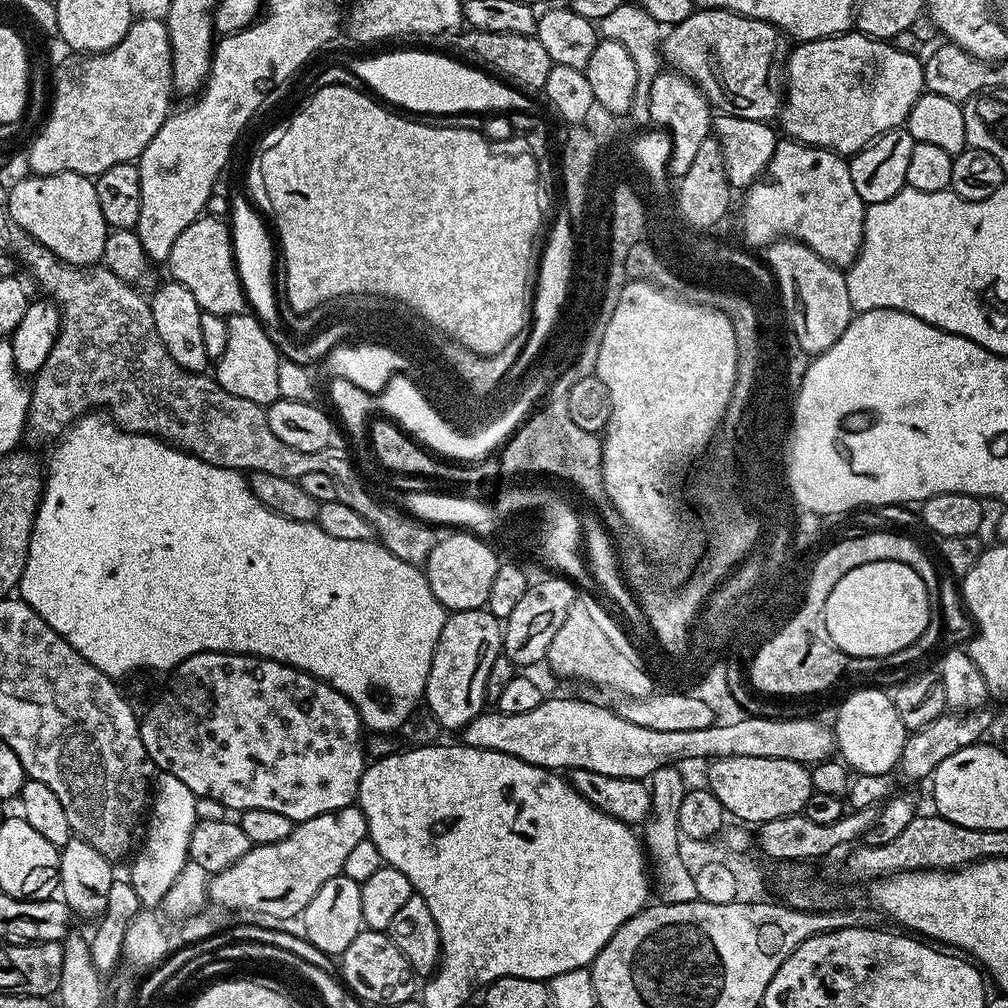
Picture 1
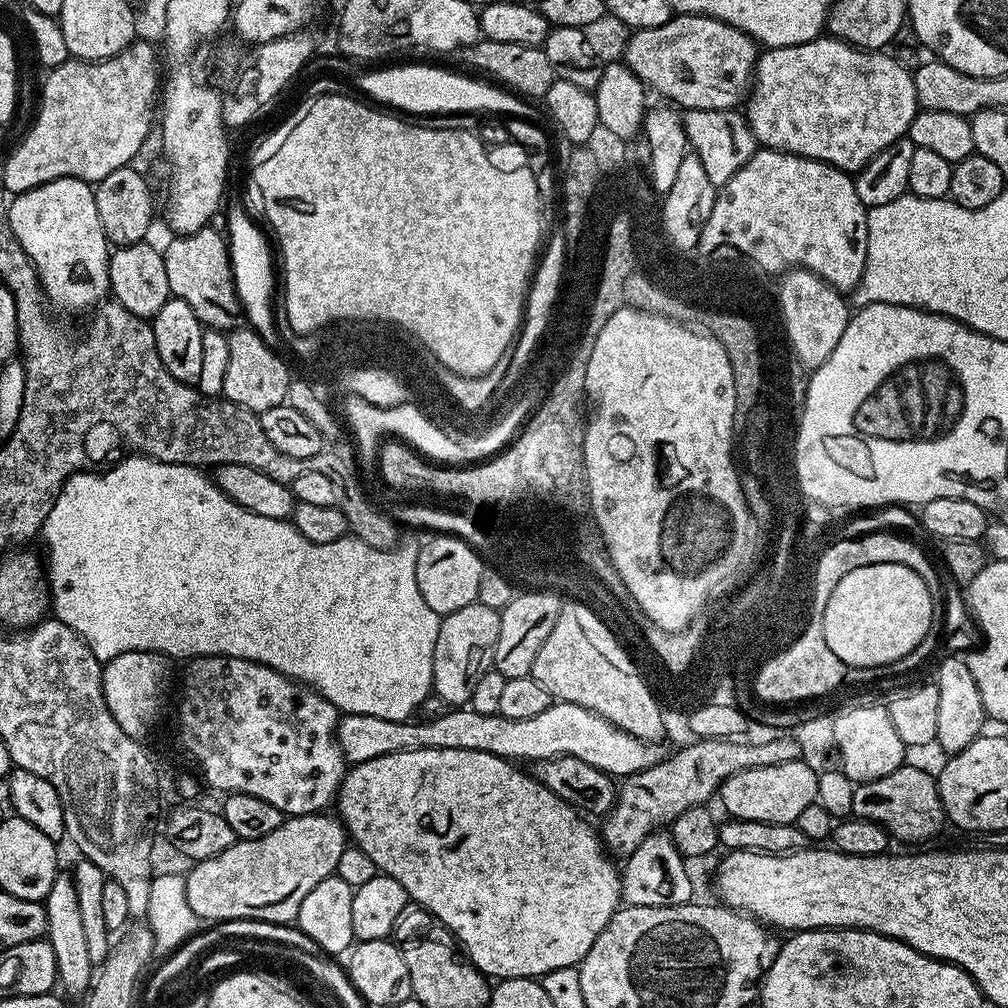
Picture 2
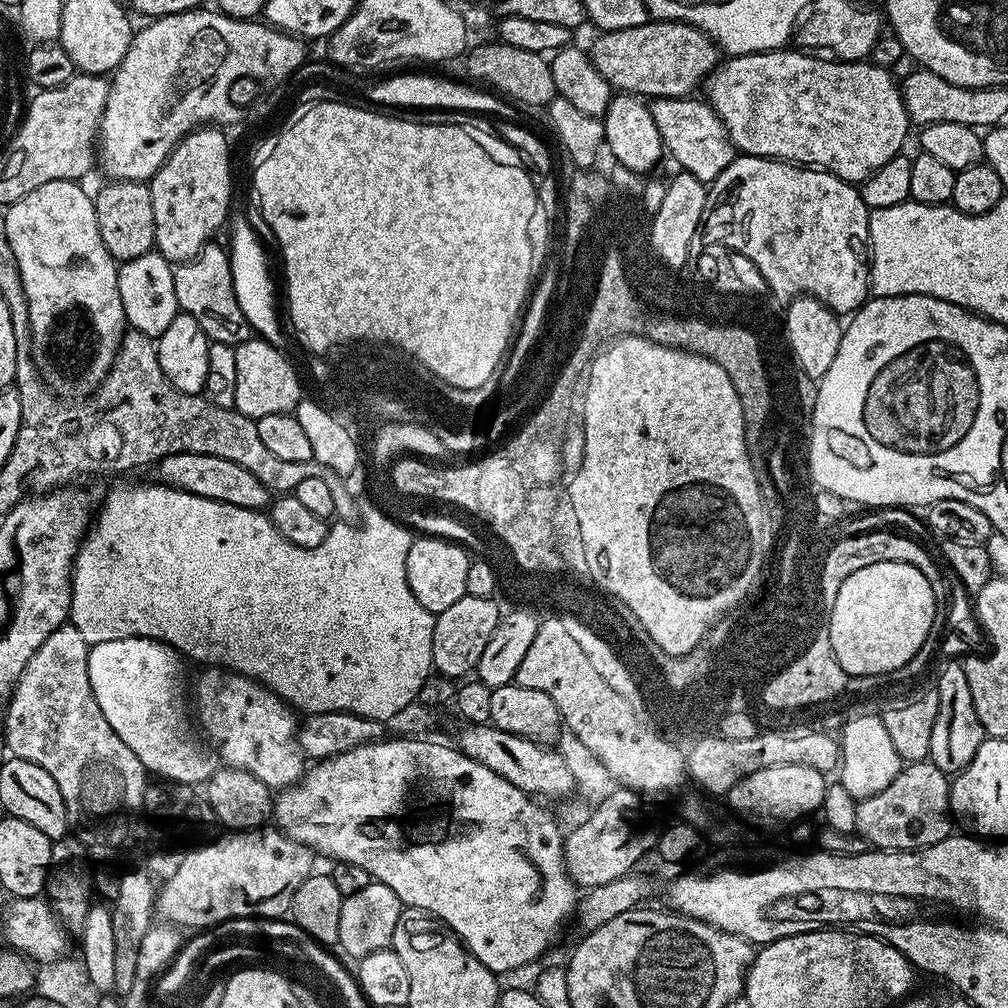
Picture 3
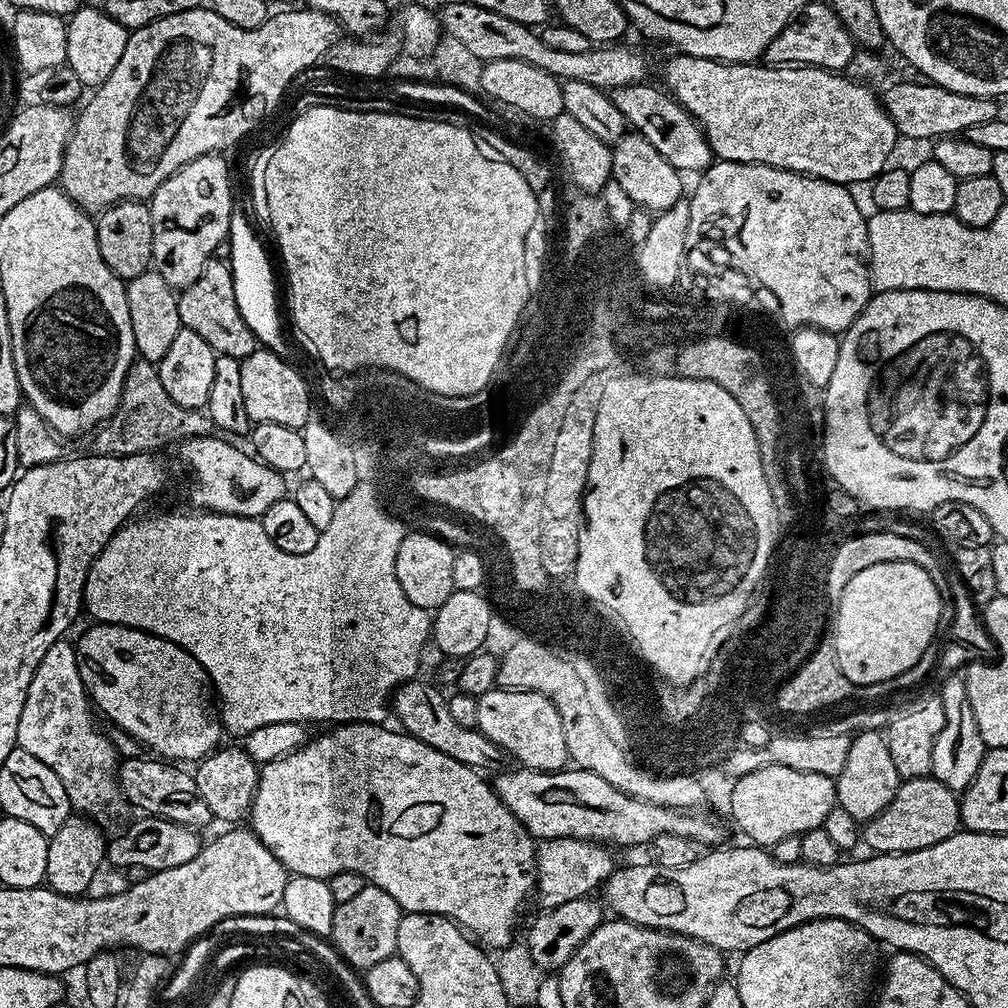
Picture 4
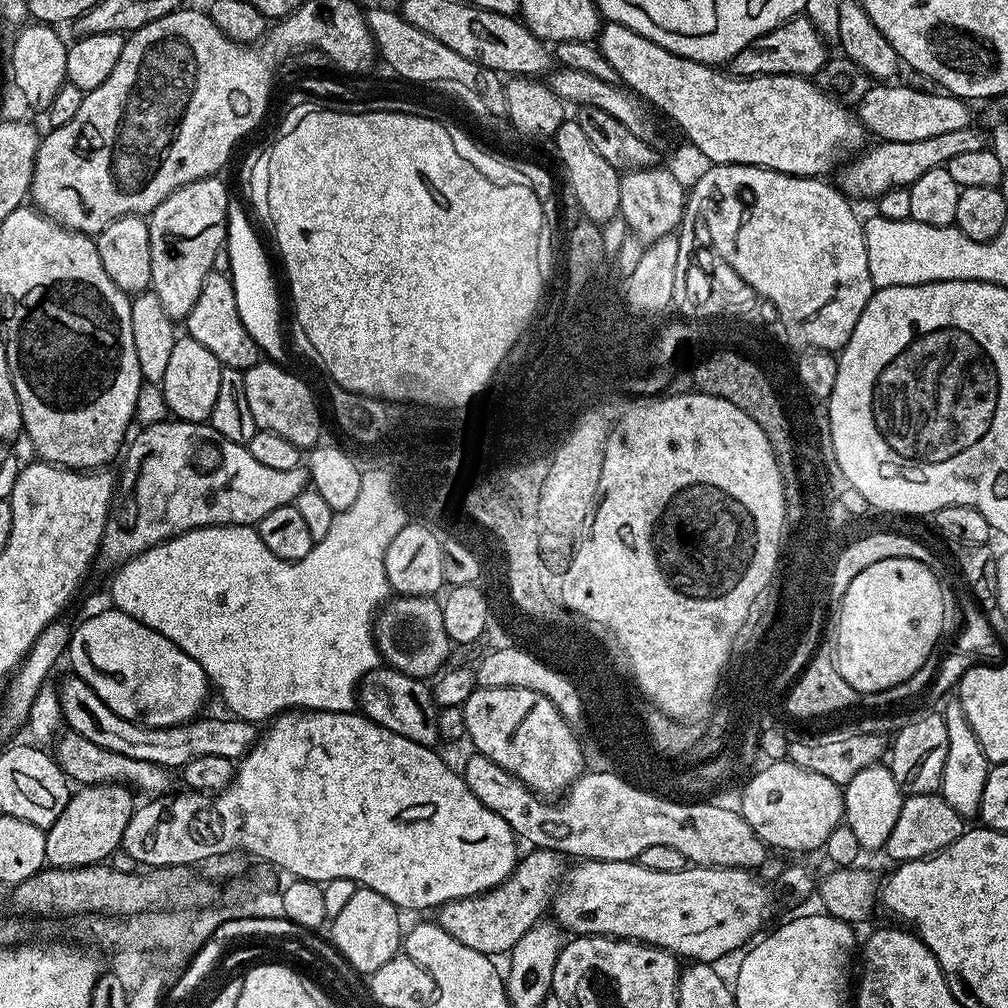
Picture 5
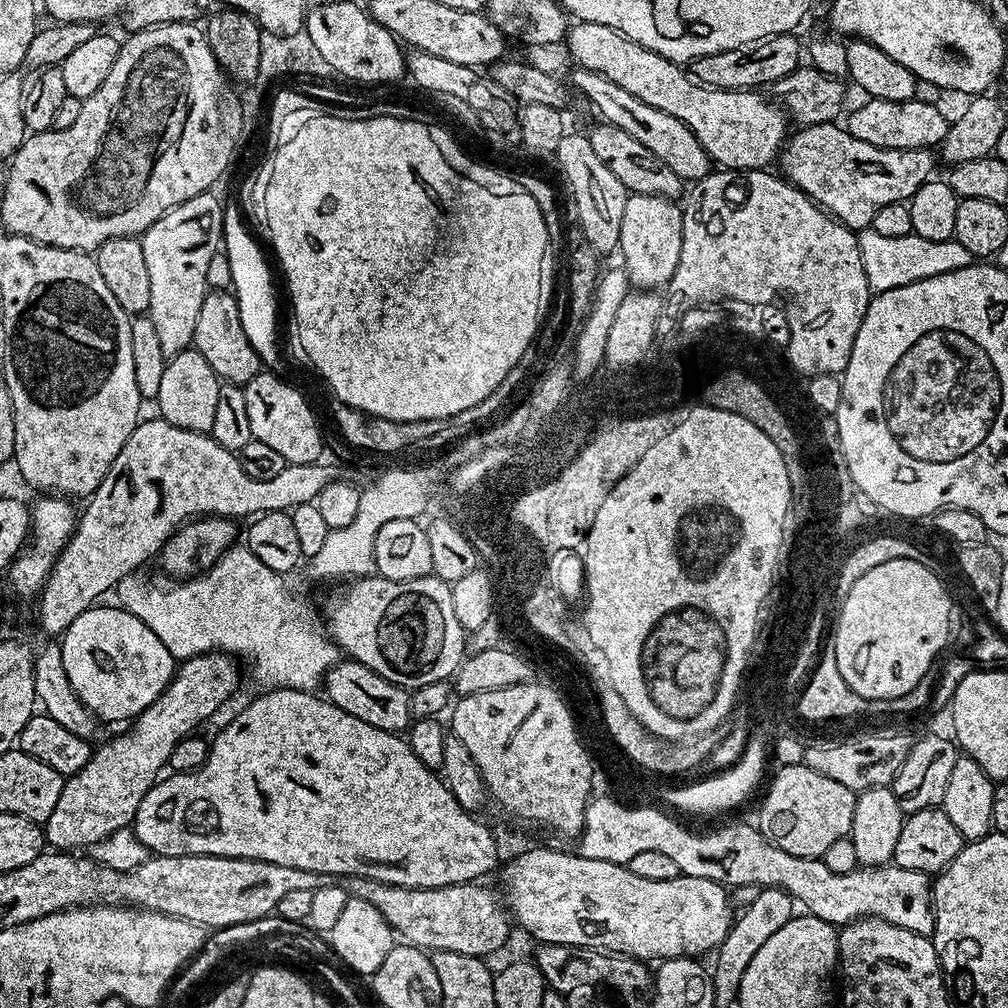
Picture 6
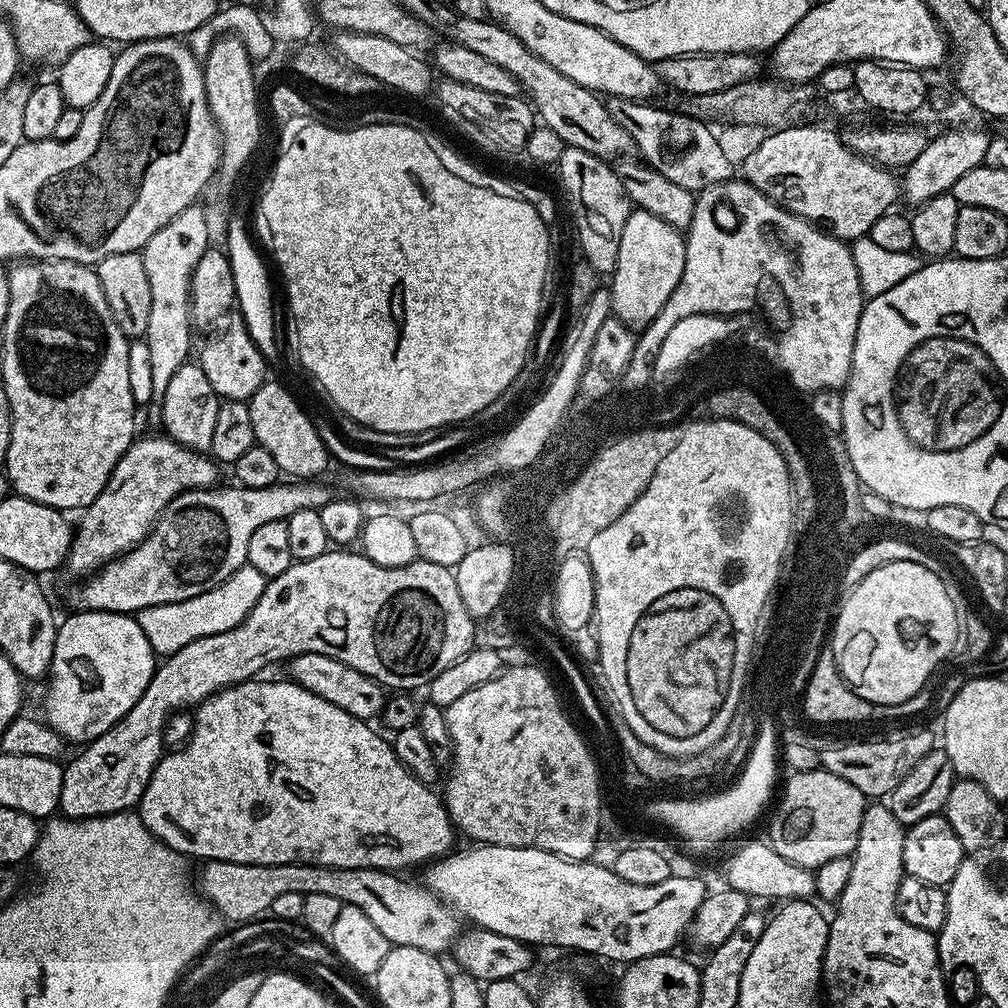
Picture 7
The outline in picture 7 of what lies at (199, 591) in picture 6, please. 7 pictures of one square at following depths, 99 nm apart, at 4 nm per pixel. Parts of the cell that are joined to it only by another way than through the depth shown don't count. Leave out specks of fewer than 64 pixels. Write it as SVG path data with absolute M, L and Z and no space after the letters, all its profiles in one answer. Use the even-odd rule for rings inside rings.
M247 566L239 568L226 582L217 588L206 590L206 594L198 594L194 598L186 598L182 602L154 606L139 613L138 619L146 638L150 642L157 657L172 656L182 646L194 642L194 638L202 638L210 634L222 634L234 630L254 610L254 602L262 598L266 578L258 574L258 570Z

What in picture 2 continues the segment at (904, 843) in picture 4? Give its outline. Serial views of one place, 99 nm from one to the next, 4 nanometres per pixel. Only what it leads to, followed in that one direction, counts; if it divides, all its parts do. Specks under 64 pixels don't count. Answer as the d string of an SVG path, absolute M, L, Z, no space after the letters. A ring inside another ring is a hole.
M911 762L894 770L894 774L886 774L886 778L856 784L852 816L880 824L893 841L905 840L908 844L932 840L946 825L937 777L924 768L915 768Z

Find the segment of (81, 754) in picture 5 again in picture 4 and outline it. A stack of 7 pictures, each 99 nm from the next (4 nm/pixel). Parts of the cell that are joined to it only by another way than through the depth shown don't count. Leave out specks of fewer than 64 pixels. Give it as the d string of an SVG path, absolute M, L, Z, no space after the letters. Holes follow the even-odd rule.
M124 758L118 764L118 779L120 789L124 792L125 801L129 805L132 804L136 808L141 808L141 813L149 816L160 816L163 820L169 820L175 824L181 824L193 830L200 830L203 824L213 823L214 817L210 806L206 806L206 801L202 798L202 794L198 794L198 786L196 785L196 777L191 771L183 772L183 767L177 766L175 763L169 762L163 758L148 758L152 760L144 760L145 758Z

